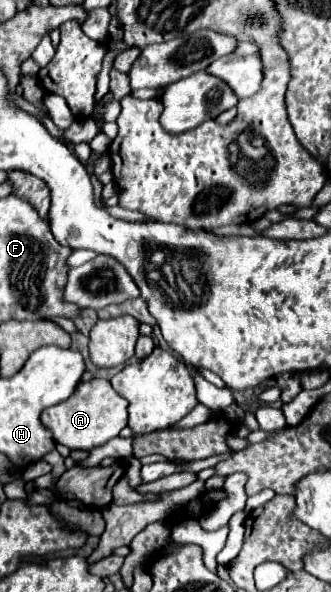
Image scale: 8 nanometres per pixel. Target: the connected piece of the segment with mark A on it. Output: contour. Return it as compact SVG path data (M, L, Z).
M94 378L90 382L80 382L76 392L62 404L46 408L42 412L42 424L52 430L58 444L68 446L70 450L92 450L120 434L128 422L126 406L128 402L116 394L108 380Z

